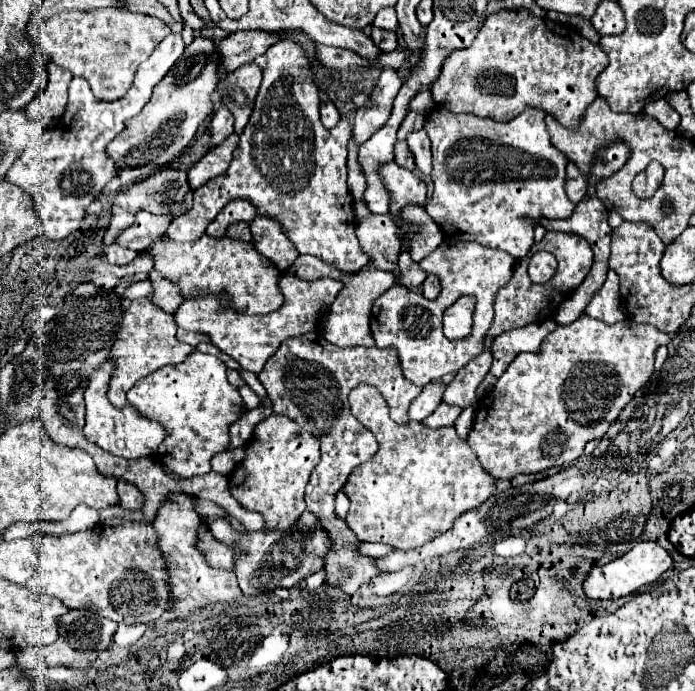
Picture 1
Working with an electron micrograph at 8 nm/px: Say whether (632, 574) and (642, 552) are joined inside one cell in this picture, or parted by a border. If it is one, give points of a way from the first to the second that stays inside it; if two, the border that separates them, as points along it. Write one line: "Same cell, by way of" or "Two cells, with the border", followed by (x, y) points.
Same cell, by way of (638, 565)

